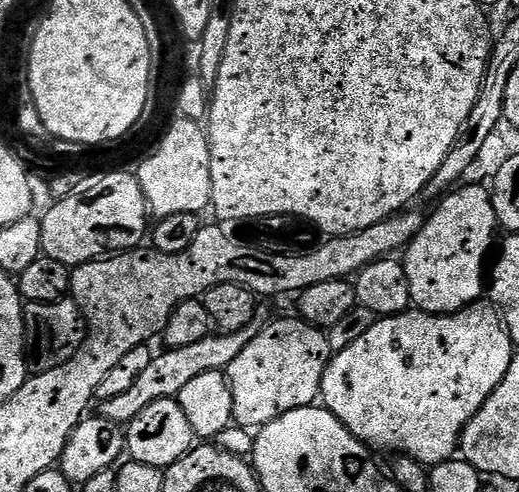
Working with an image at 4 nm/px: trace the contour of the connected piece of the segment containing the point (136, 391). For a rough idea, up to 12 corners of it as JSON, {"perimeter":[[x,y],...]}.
{"perimeter":[[264,329],[214,333],[154,354],[131,389],[100,404],[127,425],[151,401],[176,399],[199,373],[225,371]]}

